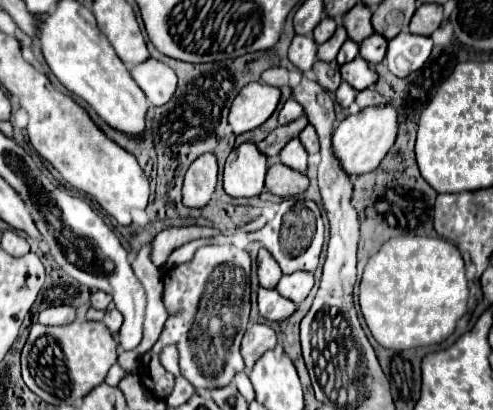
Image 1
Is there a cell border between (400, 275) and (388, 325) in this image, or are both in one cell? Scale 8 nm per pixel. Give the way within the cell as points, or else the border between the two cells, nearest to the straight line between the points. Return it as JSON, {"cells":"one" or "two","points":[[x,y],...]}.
{"cells":"one","points":[[391,300]]}

